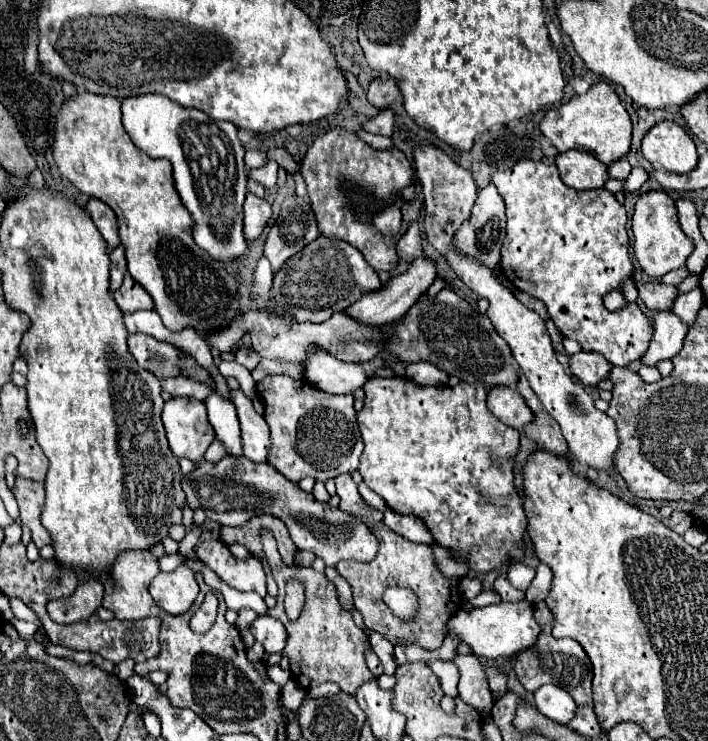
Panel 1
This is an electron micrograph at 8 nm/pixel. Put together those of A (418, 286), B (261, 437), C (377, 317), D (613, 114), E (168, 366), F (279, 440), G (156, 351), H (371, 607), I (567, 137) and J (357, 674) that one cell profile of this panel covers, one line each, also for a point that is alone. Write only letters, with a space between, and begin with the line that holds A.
A C
B
D I
E G
F
H
J

